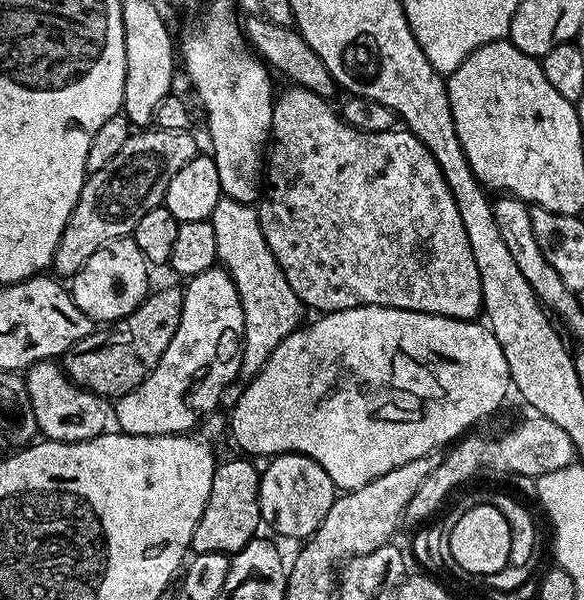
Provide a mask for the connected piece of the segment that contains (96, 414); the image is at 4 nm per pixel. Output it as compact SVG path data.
M57 361L37 362L25 371L28 400L41 437L52 442L87 442L107 429L108 406L102 395L71 382Z

